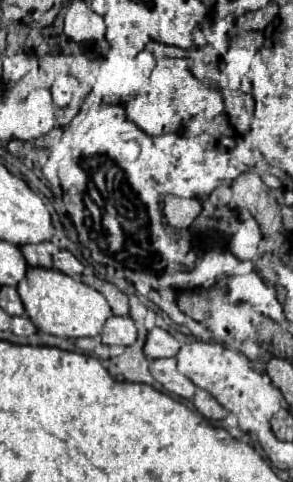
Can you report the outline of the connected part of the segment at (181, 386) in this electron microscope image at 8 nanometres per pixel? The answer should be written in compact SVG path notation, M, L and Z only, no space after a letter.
M169 358L169 360L155 360L151 362L151 372L155 376L155 380L171 394L179 396L179 398L187 398L191 400L195 394L195 384L183 376L177 370L177 360Z

